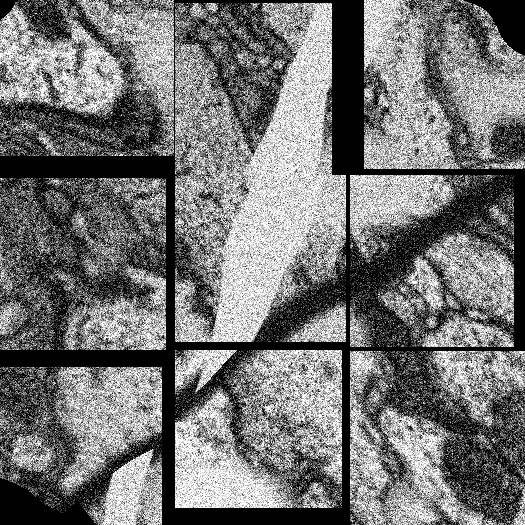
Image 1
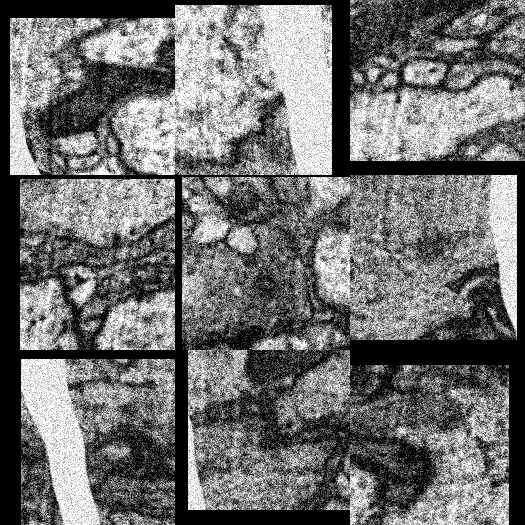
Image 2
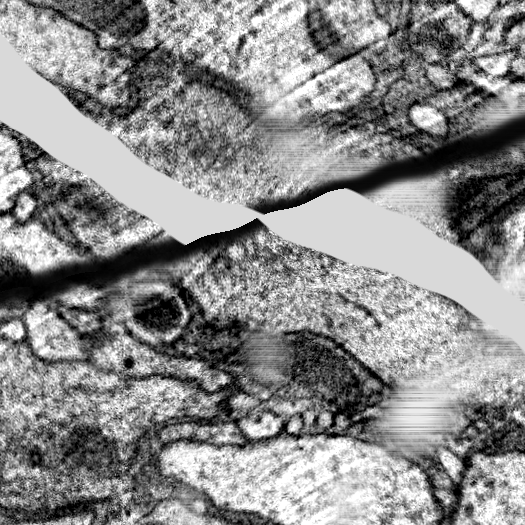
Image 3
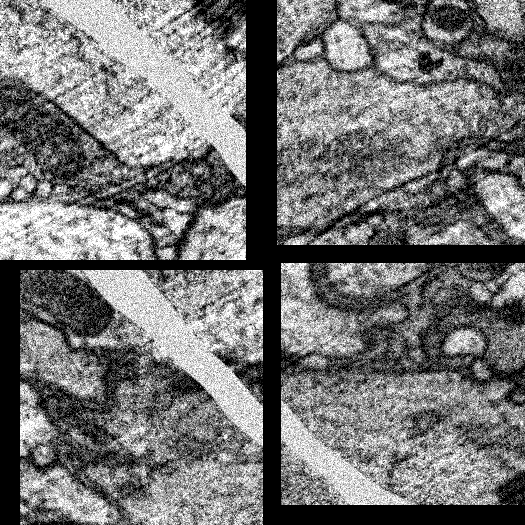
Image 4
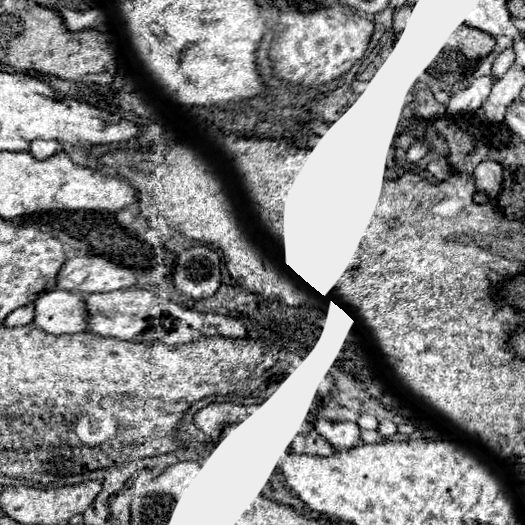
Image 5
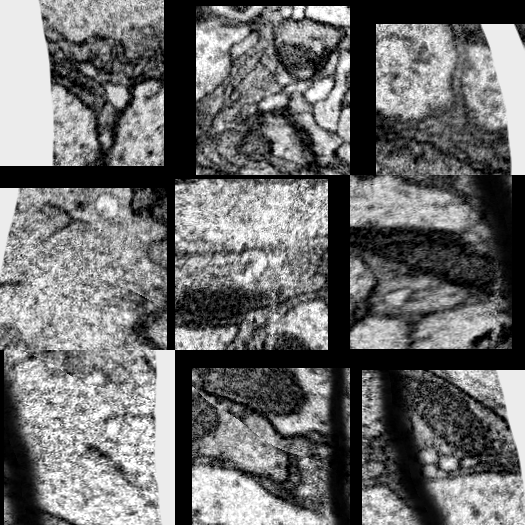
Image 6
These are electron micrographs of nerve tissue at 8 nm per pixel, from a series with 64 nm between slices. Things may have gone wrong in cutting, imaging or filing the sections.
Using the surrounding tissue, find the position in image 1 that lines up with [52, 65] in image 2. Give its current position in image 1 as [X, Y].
[358, 374]

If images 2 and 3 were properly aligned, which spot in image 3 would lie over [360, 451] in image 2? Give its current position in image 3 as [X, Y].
[494, 184]

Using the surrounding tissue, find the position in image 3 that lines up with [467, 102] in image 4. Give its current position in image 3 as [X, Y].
[175, 392]

